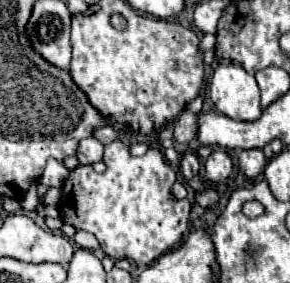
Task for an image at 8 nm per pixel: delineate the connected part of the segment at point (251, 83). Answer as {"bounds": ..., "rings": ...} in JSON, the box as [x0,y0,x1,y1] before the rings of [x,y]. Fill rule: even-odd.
{"bounds":[210,65,262,121],"rings":[[[218,65],[210,81],[210,99],[216,105],[216,111],[224,113],[236,121],[254,121],[262,115],[260,109],[260,89],[254,75],[248,75],[242,65]]]}

